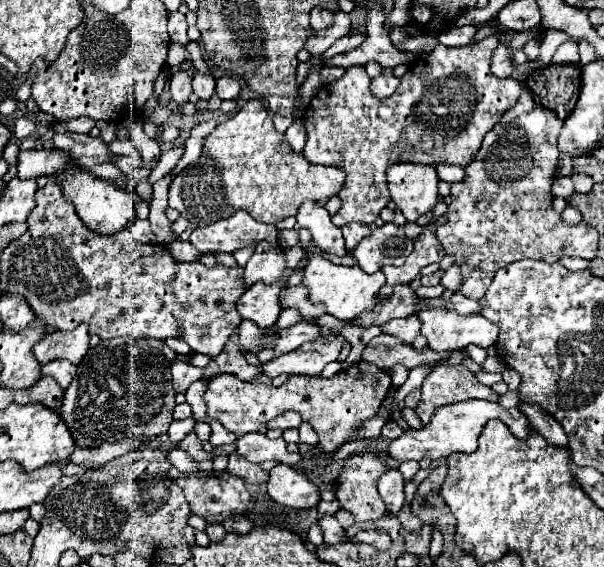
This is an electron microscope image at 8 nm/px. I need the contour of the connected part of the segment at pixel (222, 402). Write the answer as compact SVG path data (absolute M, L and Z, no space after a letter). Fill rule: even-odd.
M357 362L347 370L341 370L333 378L319 376L291 376L283 386L267 386L255 382L241 382L239 376L217 374L207 380L205 404L207 416L223 424L225 430L243 436L249 432L257 432L261 424L267 424L275 416L293 410L299 412L305 422L313 426L319 436L319 448L323 452L333 452L347 442L347 438L355 436L365 420L377 414L381 402L387 396L387 388L391 388L389 372L375 368L367 362Z

